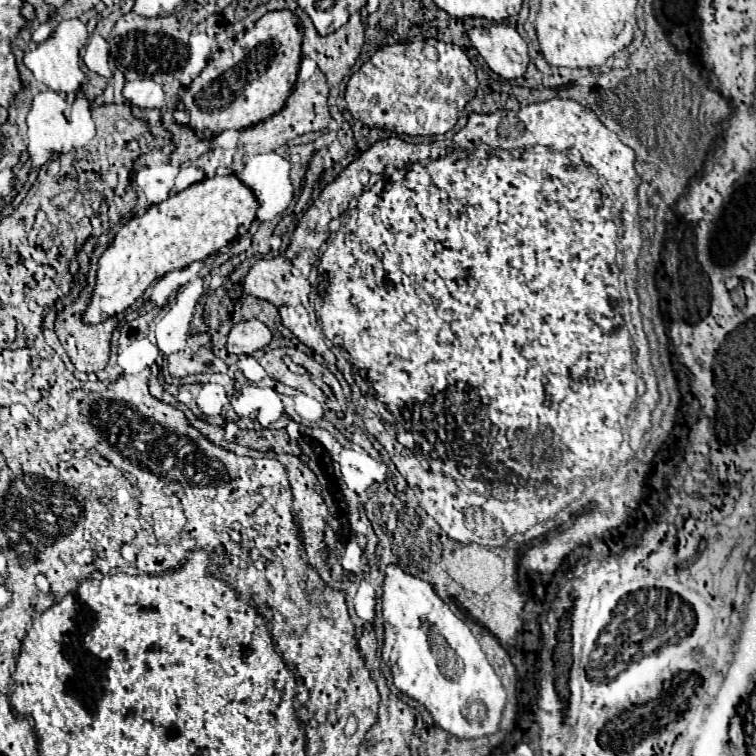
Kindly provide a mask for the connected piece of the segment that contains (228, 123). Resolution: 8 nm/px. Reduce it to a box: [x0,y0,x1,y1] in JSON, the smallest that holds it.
[181,9,303,137]

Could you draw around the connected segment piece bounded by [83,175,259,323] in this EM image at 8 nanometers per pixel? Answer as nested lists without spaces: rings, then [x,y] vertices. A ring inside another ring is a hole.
[[[215,175],[215,177],[207,177],[199,183],[193,183],[191,187],[187,187],[181,193],[171,195],[163,203],[151,205],[151,209],[145,211],[143,215],[135,215],[129,223],[125,223],[117,231],[113,243],[99,259],[97,285],[95,285],[91,303],[83,315],[85,323],[101,323],[107,317],[123,313],[145,293],[145,289],[157,277],[163,277],[167,271],[173,271],[173,269],[183,269],[183,267],[191,265],[193,261],[205,259],[209,255],[217,253],[219,249],[227,247],[229,243],[233,243],[237,237],[243,237],[249,231],[251,223],[255,221],[257,209],[259,209],[259,203],[257,203],[253,191],[237,175]]]

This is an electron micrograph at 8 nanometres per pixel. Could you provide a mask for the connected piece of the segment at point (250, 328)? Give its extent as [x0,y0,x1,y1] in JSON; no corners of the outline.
[227,319,271,355]

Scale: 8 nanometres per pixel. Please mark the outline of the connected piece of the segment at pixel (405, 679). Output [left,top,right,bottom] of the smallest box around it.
[383,565,507,739]

